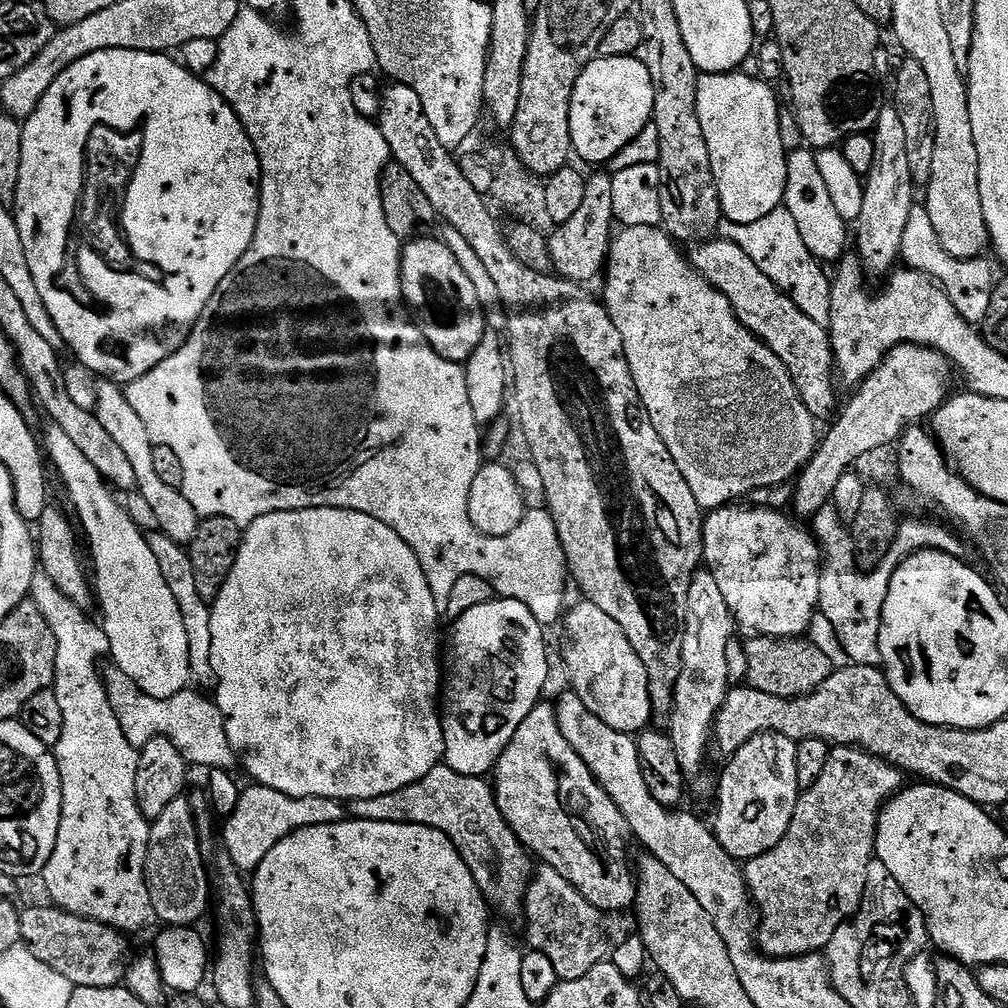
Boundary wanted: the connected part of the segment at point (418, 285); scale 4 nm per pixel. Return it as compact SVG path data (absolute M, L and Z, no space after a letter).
M428 234L412 238L403 245L400 253L400 281L404 287L404 303L414 313L415 323L424 335L428 345L442 358L463 365L478 348L478 342L486 331L486 313L478 302L478 294L474 294L474 286L470 278L458 266L458 258L450 254L444 241L439 238L431 240Z

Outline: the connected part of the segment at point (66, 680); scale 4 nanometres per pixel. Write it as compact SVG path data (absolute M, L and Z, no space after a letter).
M44 572L33 573L29 595L56 640L52 691L62 711L62 738L58 738L54 749L62 782L62 818L58 826L58 842L54 842L54 854L50 854L50 862L46 862L42 873L44 888L52 899L49 901L65 912L102 922L125 934L140 932L154 920L150 890L144 877L150 822L142 814L136 797L140 753L126 742L126 734L122 734L122 726L106 694L103 675L98 668L96 670L96 660L110 654L109 638L103 627L90 620L79 605L70 602Z

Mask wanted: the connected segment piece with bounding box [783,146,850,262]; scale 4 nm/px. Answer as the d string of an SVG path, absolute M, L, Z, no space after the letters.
M803 146L788 152L788 169L786 170L786 194L783 207L794 214L794 222L798 225L798 234L802 234L802 242L806 242L806 250L814 254L821 262L839 261L845 255L850 244L850 228L838 214L830 194L826 190L826 182L822 182L822 174L818 171L816 152L811 147Z

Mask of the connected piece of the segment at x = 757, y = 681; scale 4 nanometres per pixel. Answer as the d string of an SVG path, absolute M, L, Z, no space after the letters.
M757 636L744 644L746 650L747 687L762 690L762 694L774 694L778 698L793 700L795 696L809 696L834 669L832 664L807 638L771 640L768 636Z

